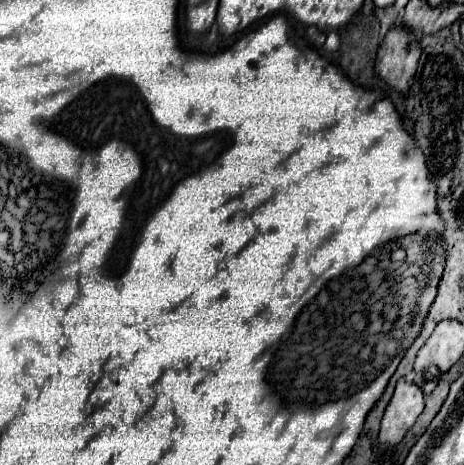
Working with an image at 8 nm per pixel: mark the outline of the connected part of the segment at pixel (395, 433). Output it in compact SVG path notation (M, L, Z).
M399 378L395 384L393 398L383 414L379 442L399 444L403 436L411 430L417 416L425 408L423 390L409 378Z

